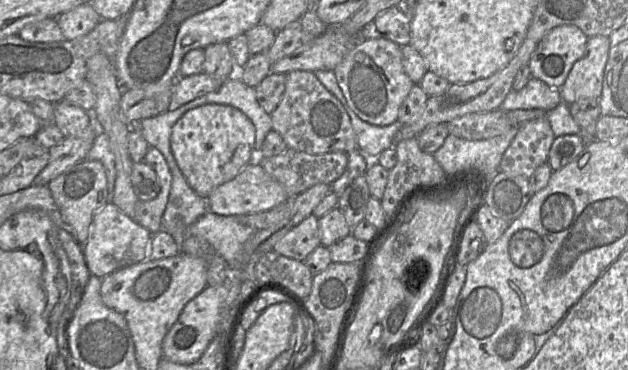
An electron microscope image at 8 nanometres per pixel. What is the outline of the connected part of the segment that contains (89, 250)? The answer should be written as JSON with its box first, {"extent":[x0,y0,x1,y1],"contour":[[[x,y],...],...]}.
{"extent":[83,203,151,278],"contour":[[[107,203],[94,214],[88,238],[83,244],[83,255],[90,274],[105,278],[120,269],[148,260],[151,235],[113,203]]]}

